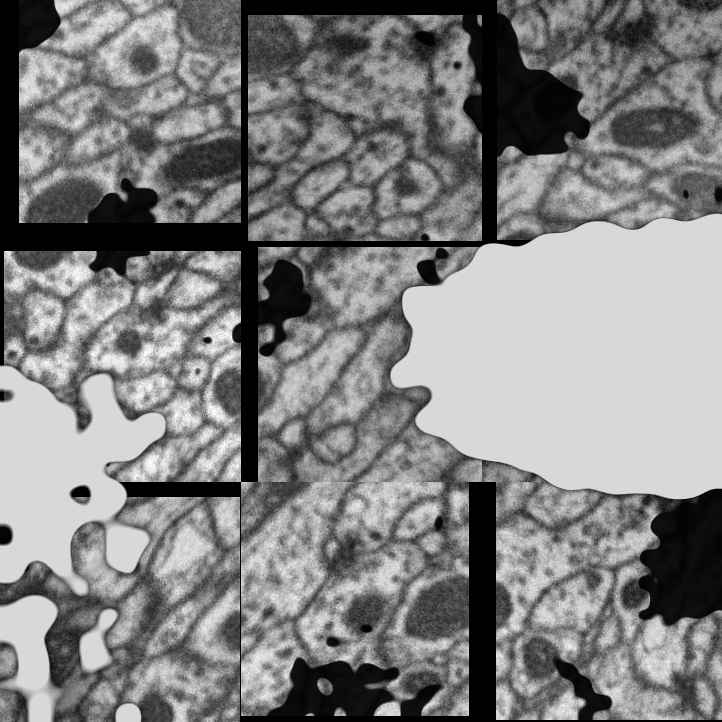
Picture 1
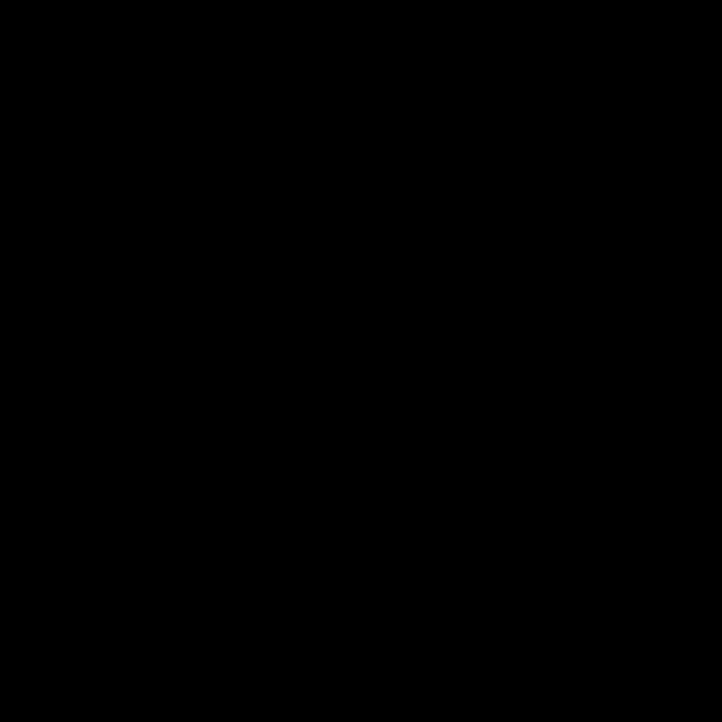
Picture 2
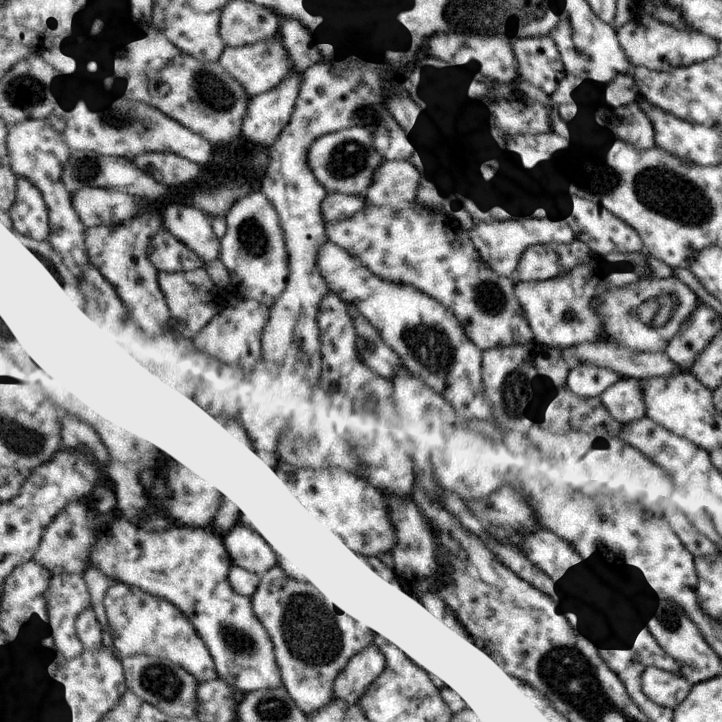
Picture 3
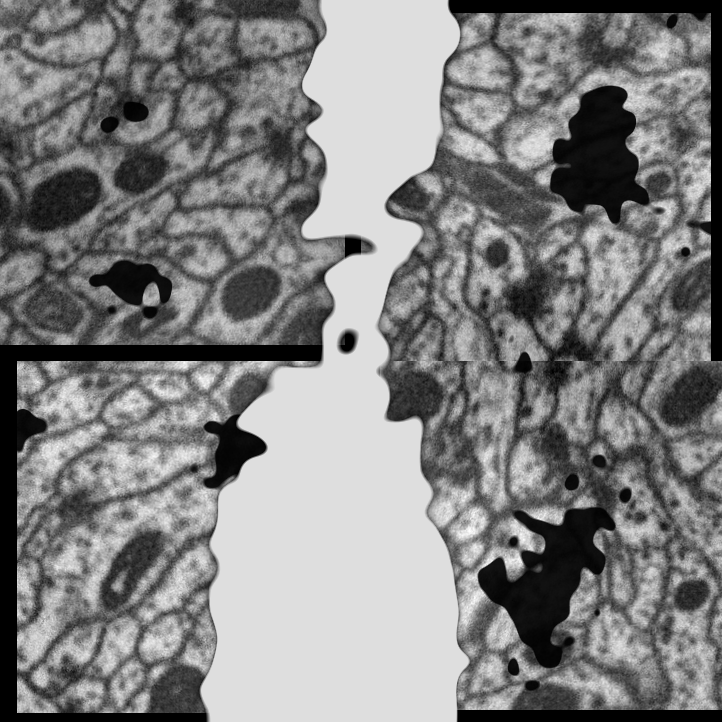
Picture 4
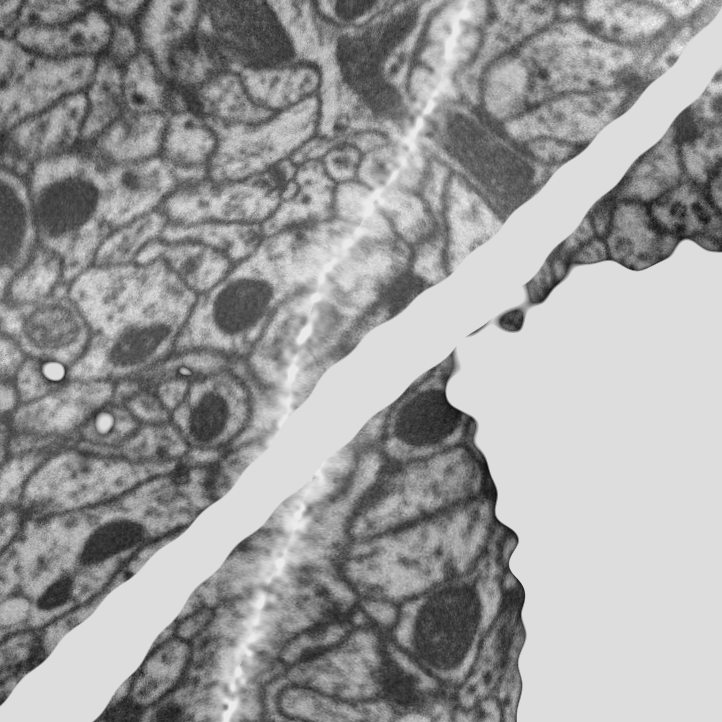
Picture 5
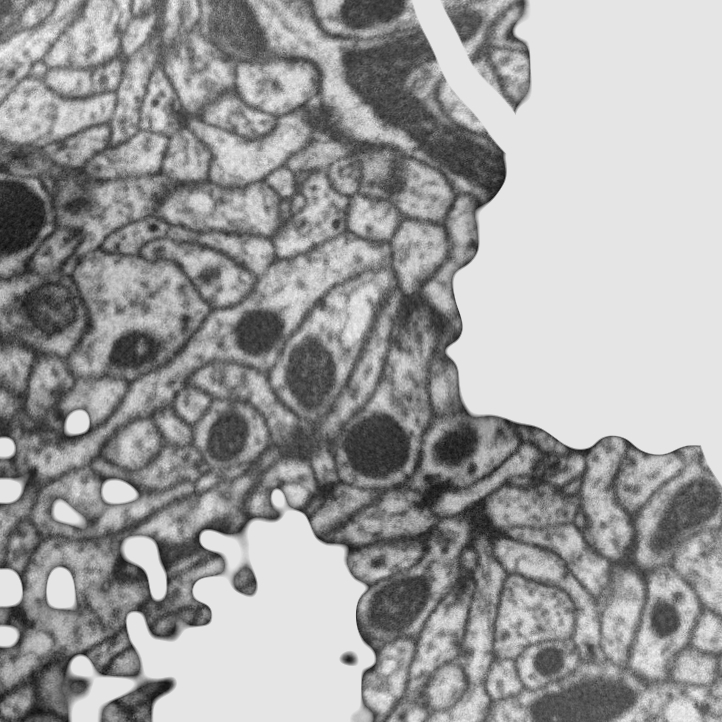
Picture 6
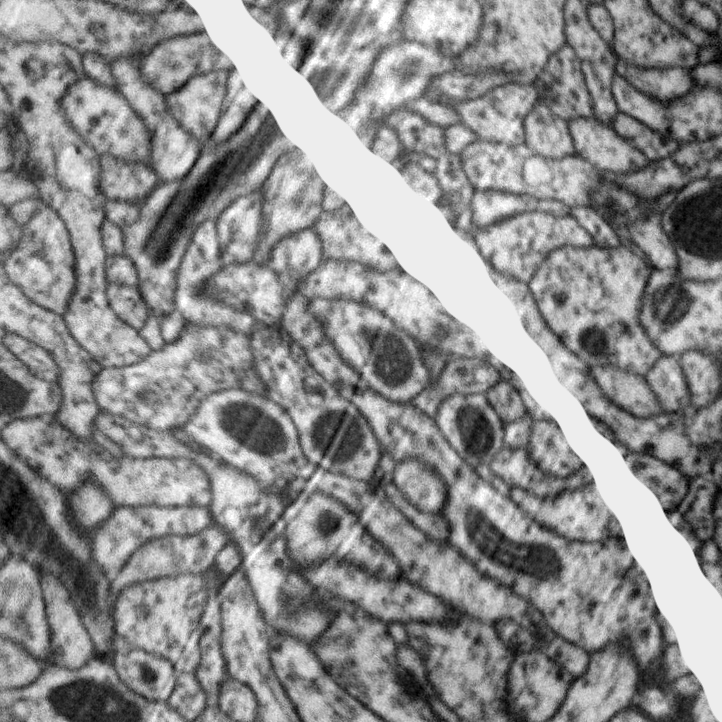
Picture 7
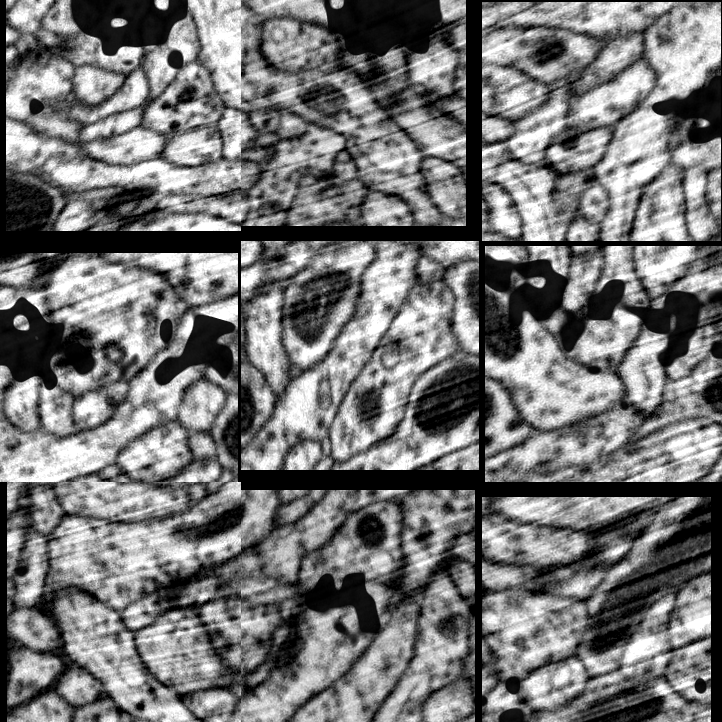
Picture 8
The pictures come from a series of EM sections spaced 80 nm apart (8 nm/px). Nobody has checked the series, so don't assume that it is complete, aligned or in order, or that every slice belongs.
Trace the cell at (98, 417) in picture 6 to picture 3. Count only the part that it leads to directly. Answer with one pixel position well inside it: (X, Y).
(679, 405)

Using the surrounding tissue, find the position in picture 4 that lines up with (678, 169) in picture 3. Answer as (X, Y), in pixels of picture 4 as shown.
(52, 171)

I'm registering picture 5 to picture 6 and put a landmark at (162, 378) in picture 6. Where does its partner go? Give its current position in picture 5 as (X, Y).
(149, 374)

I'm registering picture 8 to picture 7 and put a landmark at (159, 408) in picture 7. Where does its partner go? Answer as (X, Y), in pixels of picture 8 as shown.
(555, 407)

